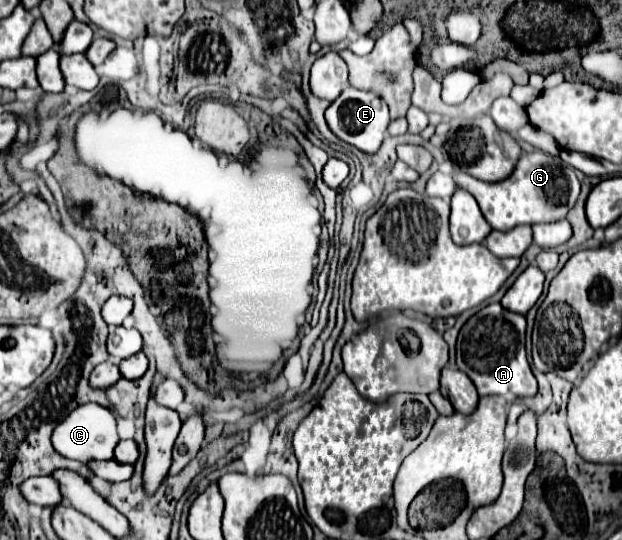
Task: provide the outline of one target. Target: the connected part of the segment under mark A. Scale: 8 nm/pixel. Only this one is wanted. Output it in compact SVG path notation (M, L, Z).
M490 303L470 317L458 335L456 365L464 371L478 389L478 395L508 395L532 397L538 391L524 347L526 319L520 313L506 311L500 303Z

